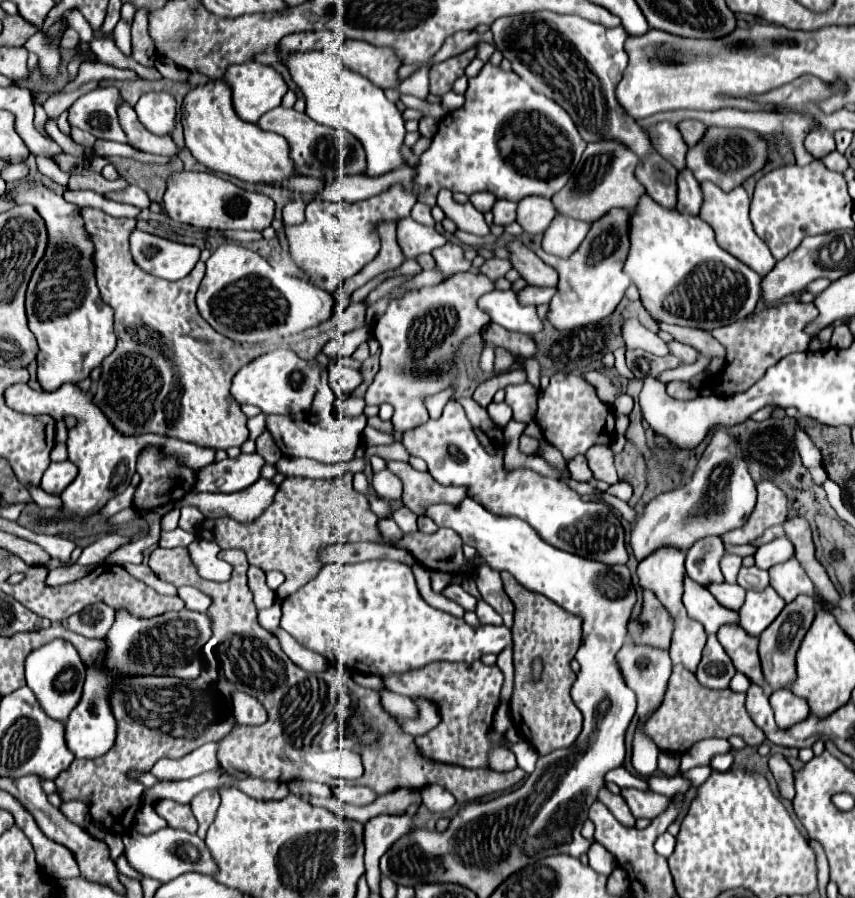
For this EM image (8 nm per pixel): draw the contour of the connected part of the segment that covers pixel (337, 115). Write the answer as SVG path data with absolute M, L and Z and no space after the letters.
M277 46L267 48L269 52L277 52L281 64L289 70L293 82L305 96L305 112L311 120L331 126L343 128L351 132L357 140L361 140L367 152L367 176L381 176L403 164L401 146L405 138L403 116L395 104L391 104L383 90L371 84L359 72L349 70L341 64L337 54L329 52L281 52Z

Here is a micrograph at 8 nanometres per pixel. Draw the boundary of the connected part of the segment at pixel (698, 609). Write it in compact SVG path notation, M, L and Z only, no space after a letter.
M685 576L683 580L683 606L687 610L687 616L705 626L707 634L715 634L719 626L737 620L737 612L721 608L713 594L707 588L695 584L695 580L691 580L689 576Z

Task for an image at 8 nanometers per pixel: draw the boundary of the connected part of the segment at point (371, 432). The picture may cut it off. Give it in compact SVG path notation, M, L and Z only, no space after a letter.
M365 426L365 432L363 432L363 434L365 434L365 436L363 436L363 440L365 440L365 444L367 444L367 446L391 444L391 442L393 442L393 438L391 438L389 434L383 434L383 432L379 432L379 430L371 428L371 426Z

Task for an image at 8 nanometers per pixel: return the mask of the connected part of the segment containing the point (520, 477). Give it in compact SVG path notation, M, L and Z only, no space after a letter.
M447 402L443 414L437 420L429 420L419 428L407 430L403 434L403 444L411 456L419 456L427 462L429 474L439 484L463 486L467 488L469 498L477 500L489 512L525 520L547 544L609 566L627 562L623 526L617 516L611 514L605 502L585 502L565 482L545 478L529 468L507 470L503 464L503 452L497 450L497 454L491 456L477 440L459 402Z

